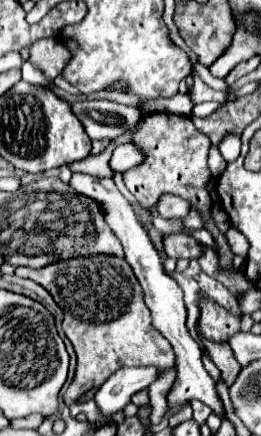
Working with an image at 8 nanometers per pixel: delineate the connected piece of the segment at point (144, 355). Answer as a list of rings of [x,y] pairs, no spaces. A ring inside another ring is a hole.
[[[90,254],[72,260],[58,260],[40,270],[16,268],[16,276],[30,278],[44,286],[64,312],[62,330],[74,344],[78,366],[72,384],[64,394],[64,402],[86,402],[106,382],[110,374],[124,366],[154,366],[166,372],[175,366],[170,342],[152,326],[144,294],[126,258],[112,254]]]

